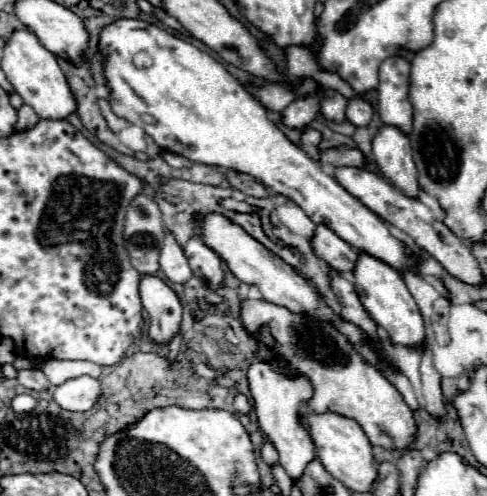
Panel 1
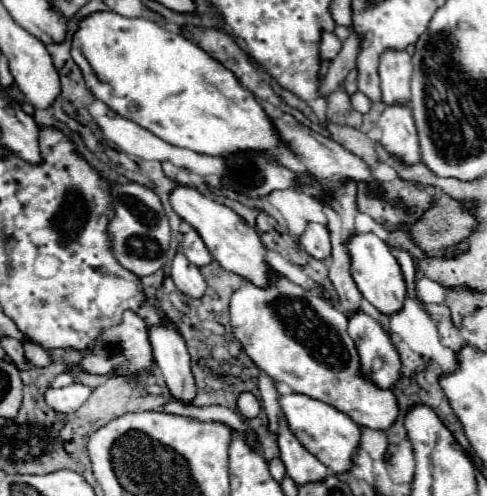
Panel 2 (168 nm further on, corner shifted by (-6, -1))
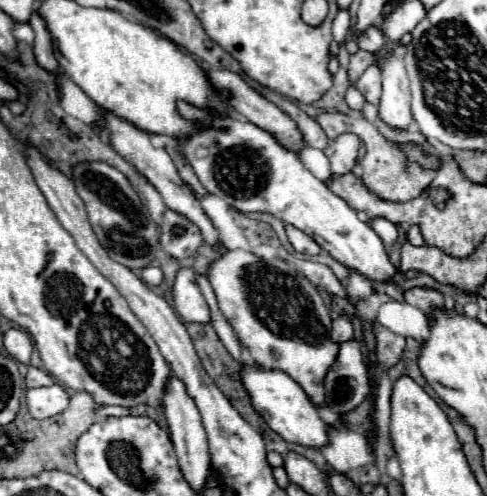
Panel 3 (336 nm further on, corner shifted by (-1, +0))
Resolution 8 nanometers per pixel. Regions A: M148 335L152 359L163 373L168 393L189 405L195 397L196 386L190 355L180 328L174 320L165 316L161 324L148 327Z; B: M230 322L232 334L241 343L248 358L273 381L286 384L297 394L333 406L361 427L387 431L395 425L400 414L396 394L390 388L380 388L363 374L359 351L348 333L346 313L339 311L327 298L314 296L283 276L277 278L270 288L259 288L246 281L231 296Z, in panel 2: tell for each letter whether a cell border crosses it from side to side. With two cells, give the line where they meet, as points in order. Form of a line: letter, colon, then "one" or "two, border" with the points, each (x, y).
A: one
B: one

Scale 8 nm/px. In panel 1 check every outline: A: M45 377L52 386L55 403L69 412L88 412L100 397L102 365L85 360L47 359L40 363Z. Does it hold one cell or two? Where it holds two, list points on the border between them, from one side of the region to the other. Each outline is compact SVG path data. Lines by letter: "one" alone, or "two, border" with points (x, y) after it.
A: two, border (99, 378), (85, 374), (68, 378), (53, 388)

